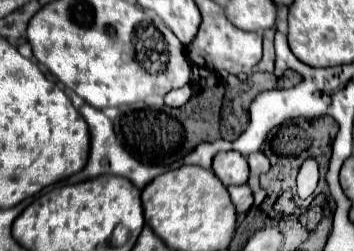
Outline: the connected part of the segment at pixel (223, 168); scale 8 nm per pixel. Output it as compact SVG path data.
M218 152L212 160L212 170L224 186L246 184L248 180L248 162L240 152Z

